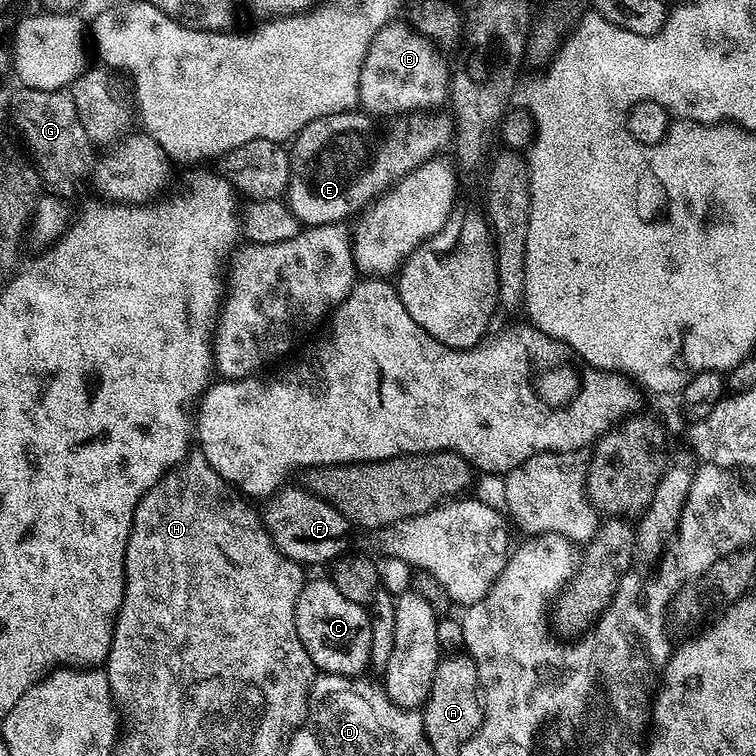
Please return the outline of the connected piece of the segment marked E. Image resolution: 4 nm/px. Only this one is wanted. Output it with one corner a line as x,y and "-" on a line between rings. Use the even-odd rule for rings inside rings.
353,110
342,114
330,114
310,122
291,141
288,157
288,187
286,205
304,226
338,224
347,221
347,216
363,213
378,196
383,196
396,181
414,171
420,164
439,157
444,147
449,147
454,132
447,119
439,120
436,114
396,118
389,128
379,132
373,119
363,111

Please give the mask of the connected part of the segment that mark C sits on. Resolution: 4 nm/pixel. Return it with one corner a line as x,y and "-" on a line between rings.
309,579
300,592
296,603
296,629
306,654
310,654
313,665
321,673
330,676
359,677
363,668
369,667
370,618
365,605
350,602
338,591
331,579

